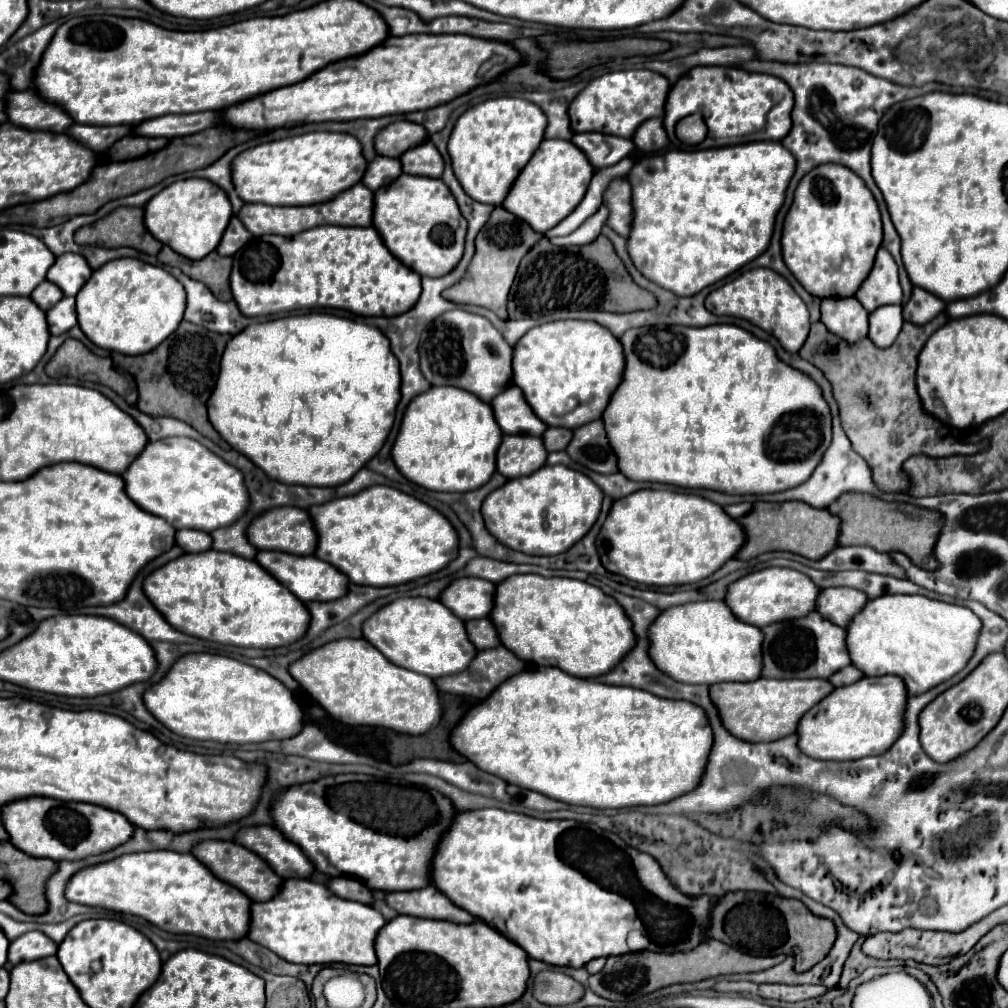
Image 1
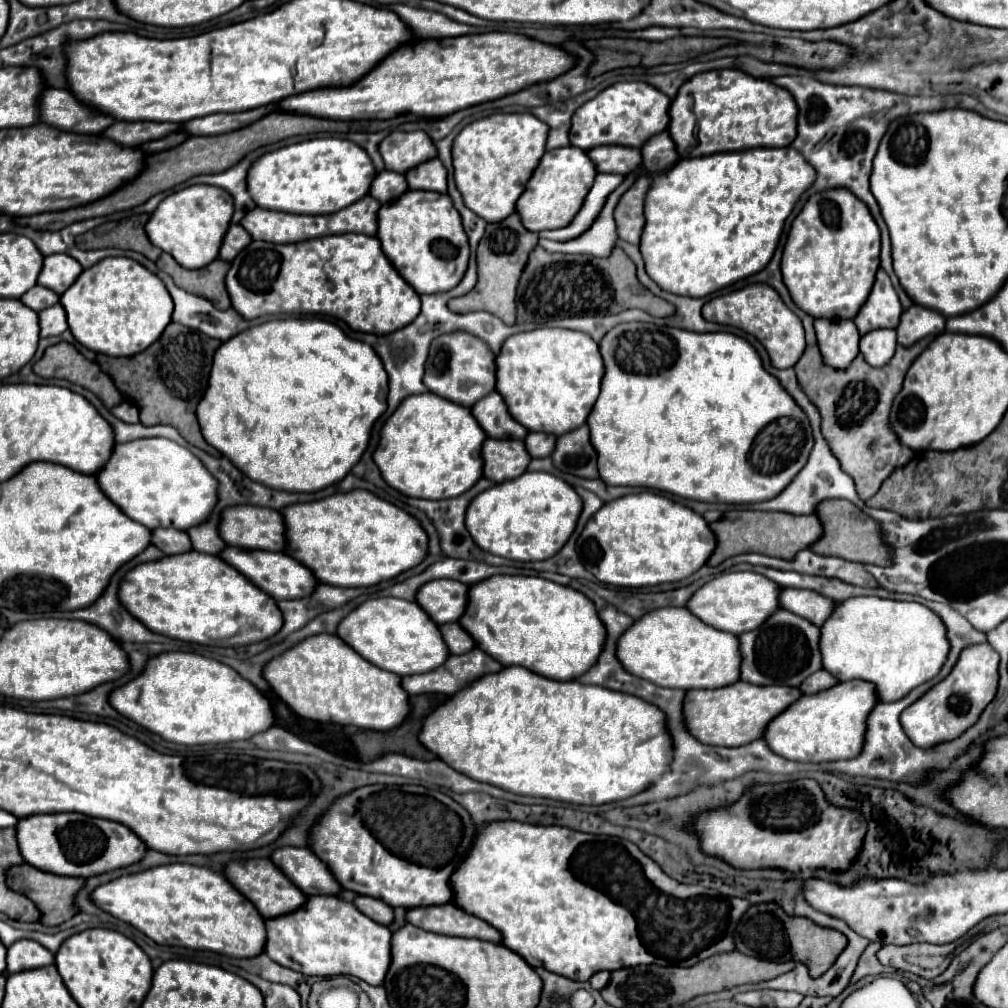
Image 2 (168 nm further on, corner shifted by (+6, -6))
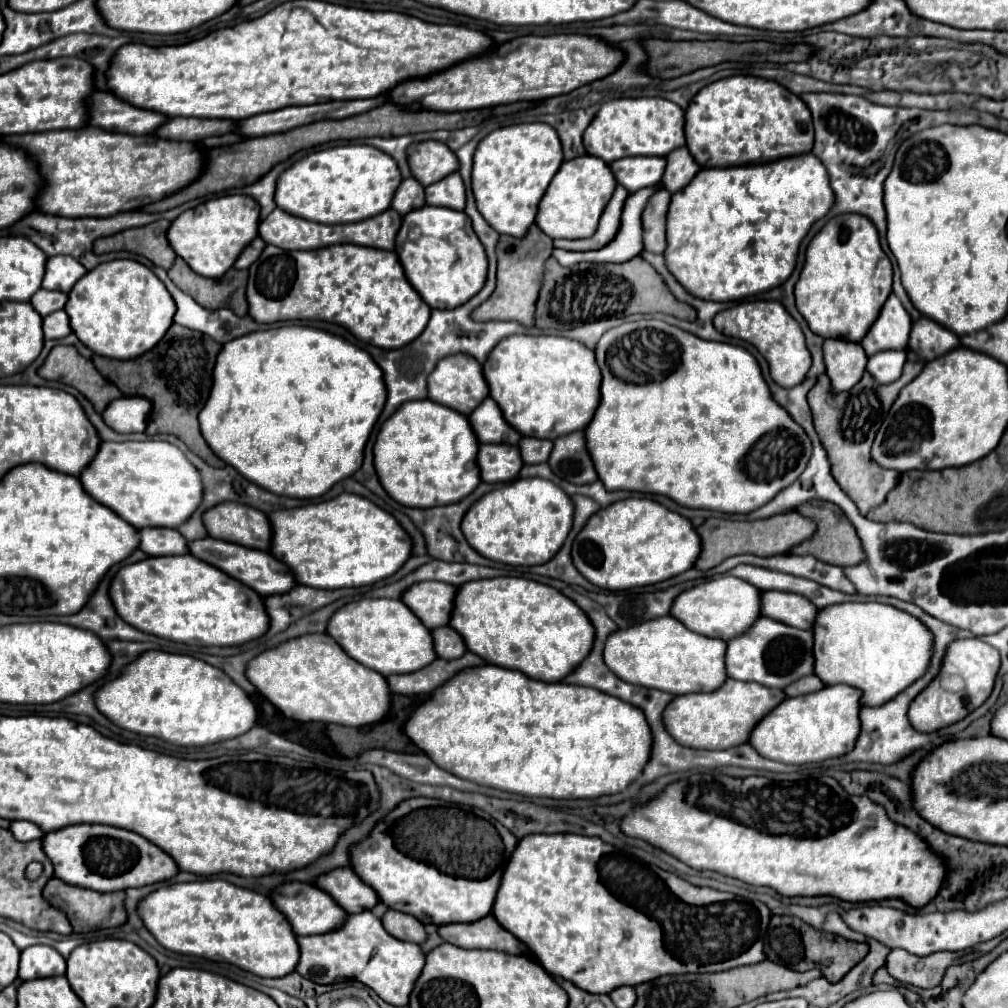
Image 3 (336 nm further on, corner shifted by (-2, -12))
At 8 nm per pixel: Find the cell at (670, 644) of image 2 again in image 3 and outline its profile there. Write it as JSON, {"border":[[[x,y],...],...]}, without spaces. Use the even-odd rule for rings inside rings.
{"border":[[[662,616],[610,634],[604,648],[604,660],[606,666],[626,682],[666,690],[678,696],[690,692],[712,692],[718,688],[718,684],[728,678],[726,672],[722,672],[724,650],[724,640],[692,632],[674,616]]]}

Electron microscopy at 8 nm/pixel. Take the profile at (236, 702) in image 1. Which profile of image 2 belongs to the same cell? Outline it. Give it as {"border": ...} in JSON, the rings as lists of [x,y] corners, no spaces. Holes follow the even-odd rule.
{"border":[[[162,652],[148,658],[142,674],[110,692],[110,706],[168,742],[220,744],[246,740],[270,726],[270,702],[226,664],[192,652]]]}

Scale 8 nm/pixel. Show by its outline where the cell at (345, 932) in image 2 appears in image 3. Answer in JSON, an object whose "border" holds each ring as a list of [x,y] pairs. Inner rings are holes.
{"border":[[[370,910],[358,912],[358,914],[346,914],[344,924],[332,932],[316,934],[316,936],[298,936],[296,940],[298,940],[298,948],[300,948],[300,960],[296,964],[298,974],[306,976],[308,980],[316,980],[318,984],[358,980],[358,982],[370,986],[384,1002],[394,1004],[394,1006],[408,1004],[408,996],[414,986],[414,980],[418,978],[418,974],[422,972],[422,966],[424,966],[424,952],[420,950],[420,946],[390,936],[382,928],[382,922],[376,916],[372,916]]]}

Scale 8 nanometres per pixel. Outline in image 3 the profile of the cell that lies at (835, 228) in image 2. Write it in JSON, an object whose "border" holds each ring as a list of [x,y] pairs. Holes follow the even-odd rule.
{"border":[[[840,214],[826,222],[826,226],[810,240],[806,248],[806,262],[800,272],[800,278],[796,282],[796,306],[798,312],[806,318],[810,330],[814,334],[820,334],[822,338],[846,338],[860,342],[872,322],[878,318],[878,310],[886,302],[888,294],[892,292],[892,264],[890,258],[884,254],[878,230],[866,216],[856,214]]]}

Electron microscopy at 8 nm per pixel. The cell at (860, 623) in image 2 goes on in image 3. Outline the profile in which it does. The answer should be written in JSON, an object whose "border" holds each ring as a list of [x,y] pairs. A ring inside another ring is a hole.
{"border":[[[844,602],[818,612],[814,624],[814,658],[816,674],[824,684],[848,684],[862,688],[862,704],[886,704],[904,692],[930,664],[934,650],[934,636],[926,624],[880,602]]]}

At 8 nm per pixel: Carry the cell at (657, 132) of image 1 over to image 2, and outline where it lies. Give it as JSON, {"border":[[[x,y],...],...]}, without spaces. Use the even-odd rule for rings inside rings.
{"border":[[[668,132],[658,134],[658,138],[650,138],[650,142],[642,146],[642,158],[644,158],[644,168],[652,174],[666,172],[680,160],[676,152],[676,144],[672,142]]]}

